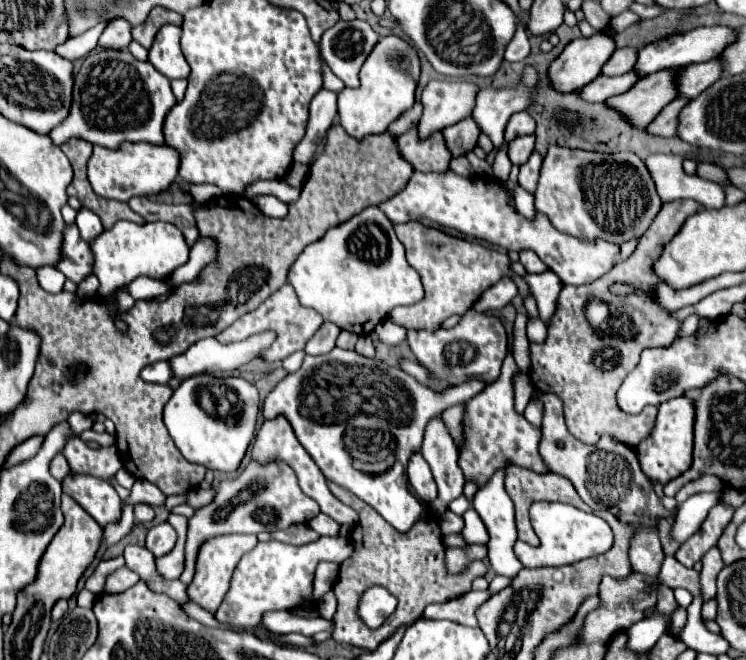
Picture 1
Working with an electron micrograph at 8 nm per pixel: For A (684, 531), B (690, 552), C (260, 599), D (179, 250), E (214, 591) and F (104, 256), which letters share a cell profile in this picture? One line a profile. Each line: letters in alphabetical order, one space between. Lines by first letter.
A
B
C
D F
E

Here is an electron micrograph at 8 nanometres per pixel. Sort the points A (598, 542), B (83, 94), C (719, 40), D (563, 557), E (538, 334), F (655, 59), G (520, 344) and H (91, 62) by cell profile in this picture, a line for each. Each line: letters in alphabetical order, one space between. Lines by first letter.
A D
B H
C F
E
G

